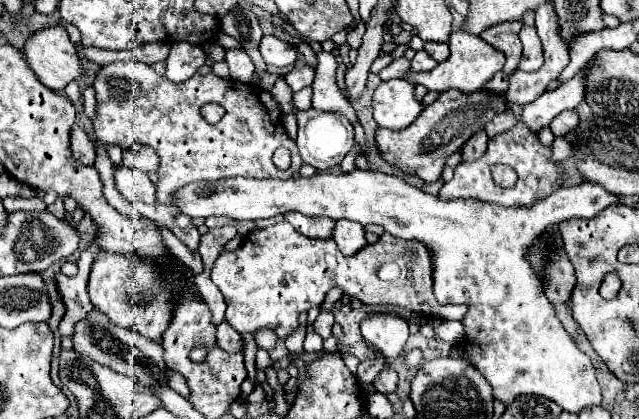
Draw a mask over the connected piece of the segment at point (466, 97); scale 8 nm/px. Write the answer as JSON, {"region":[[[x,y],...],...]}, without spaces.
{"region":[[[456,90],[440,92],[440,96],[430,106],[426,106],[420,112],[418,120],[414,120],[408,128],[400,132],[378,128],[374,142],[380,156],[388,164],[400,168],[406,174],[418,176],[424,182],[436,182],[442,174],[446,158],[456,150],[460,150],[462,144],[472,136],[472,132],[480,130],[484,124],[488,124],[488,120],[492,120],[492,116],[504,112],[506,108],[508,108],[506,98],[502,94],[500,96],[490,92],[464,94]]]}

